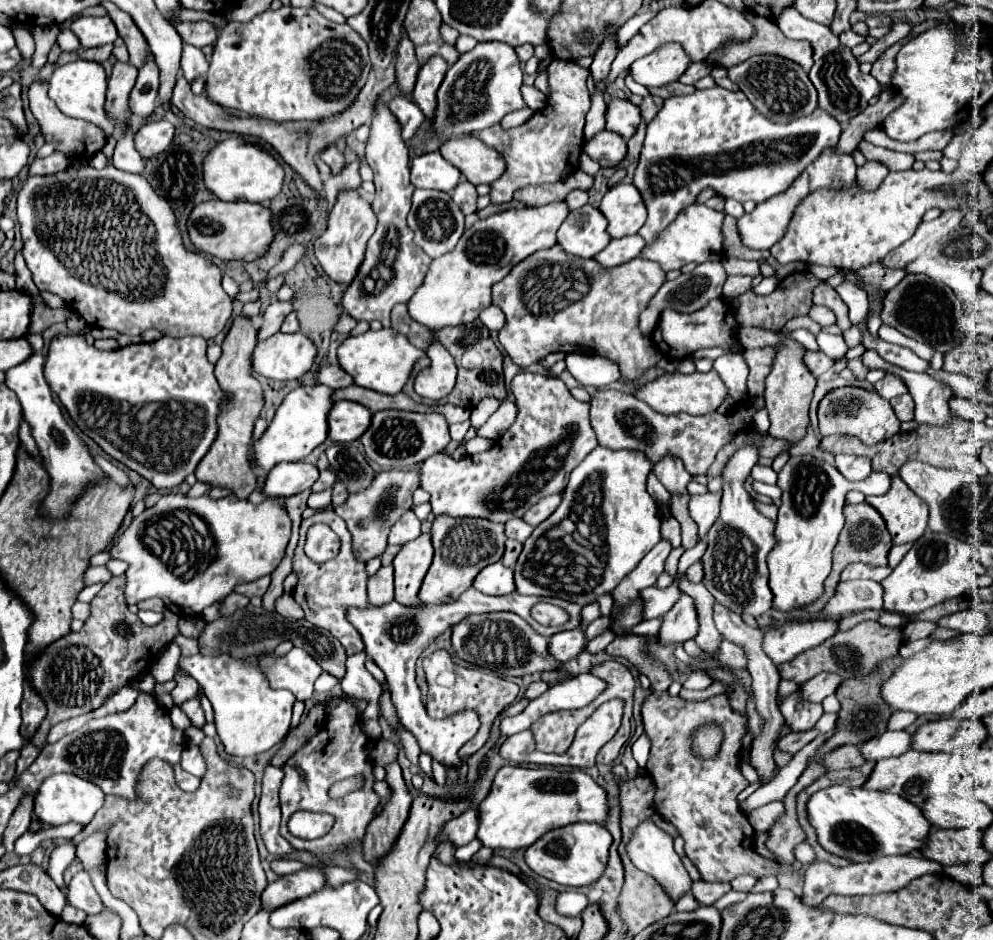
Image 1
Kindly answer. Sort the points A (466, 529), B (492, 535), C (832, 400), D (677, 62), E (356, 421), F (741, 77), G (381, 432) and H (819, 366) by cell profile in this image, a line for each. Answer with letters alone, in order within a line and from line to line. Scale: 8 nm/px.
A B
C
D
E
F
G
H

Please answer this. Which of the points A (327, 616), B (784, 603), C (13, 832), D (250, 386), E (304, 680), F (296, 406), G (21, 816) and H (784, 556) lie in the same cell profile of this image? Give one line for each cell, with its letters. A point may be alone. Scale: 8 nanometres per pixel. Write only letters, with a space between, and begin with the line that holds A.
A
B H
C G
D
E
F

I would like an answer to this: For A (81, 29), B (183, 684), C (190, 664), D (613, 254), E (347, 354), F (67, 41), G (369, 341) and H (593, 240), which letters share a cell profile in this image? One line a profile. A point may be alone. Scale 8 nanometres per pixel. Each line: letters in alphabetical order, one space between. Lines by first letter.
A
B
C
D
E G
F
H

